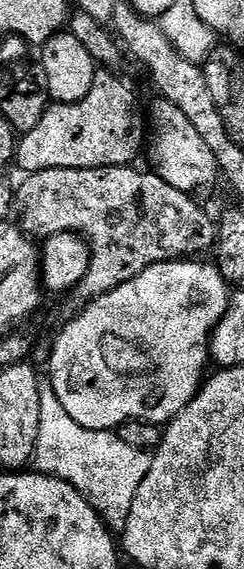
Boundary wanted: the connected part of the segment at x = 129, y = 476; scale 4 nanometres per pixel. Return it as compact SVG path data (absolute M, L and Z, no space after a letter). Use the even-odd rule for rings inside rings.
M50 393L41 404L39 454L45 457L44 473L76 486L110 527L130 521L139 486L149 471L151 458L146 451L127 444L108 430L83 428L69 415L59 396Z

